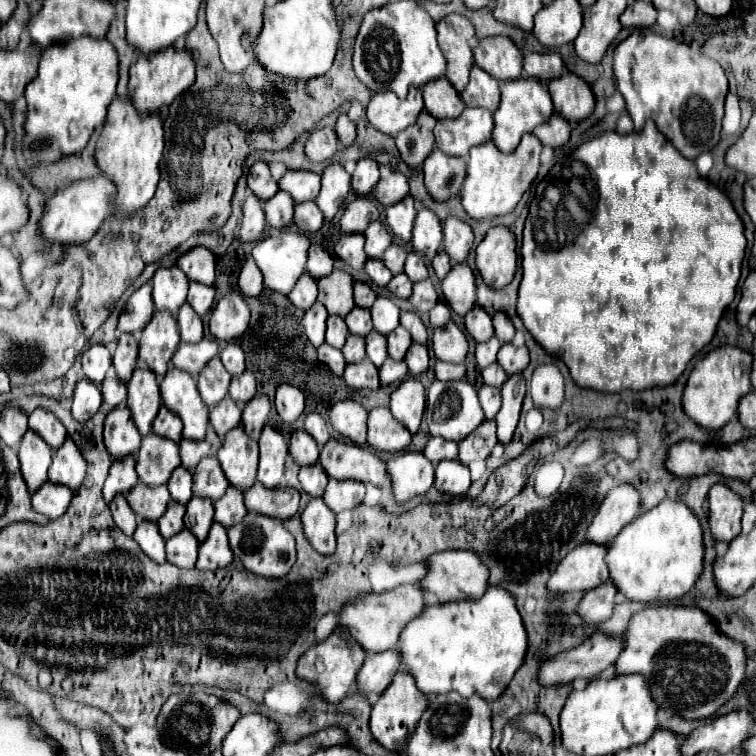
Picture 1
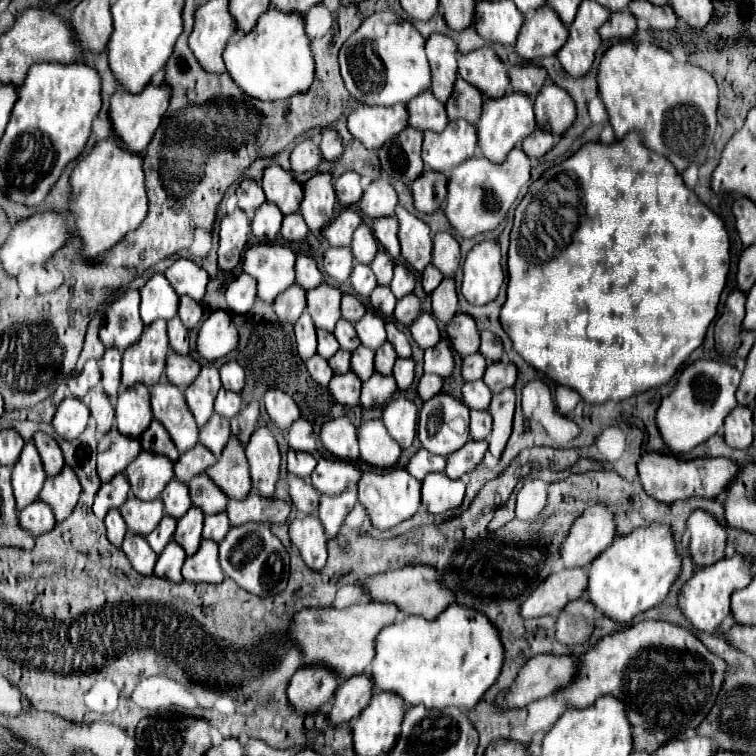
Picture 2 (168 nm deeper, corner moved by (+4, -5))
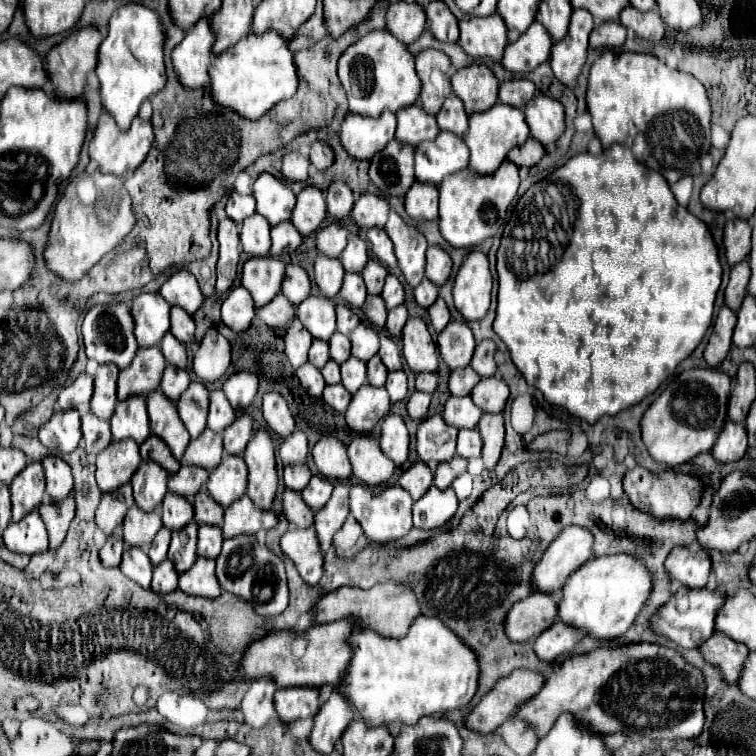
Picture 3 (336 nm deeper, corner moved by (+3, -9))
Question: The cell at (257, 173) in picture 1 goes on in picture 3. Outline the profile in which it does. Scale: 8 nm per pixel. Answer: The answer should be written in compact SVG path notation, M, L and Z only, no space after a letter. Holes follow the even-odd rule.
M233 192L229 196L229 202L227 202L227 216L235 222L243 222L245 218L249 218L251 214L255 214L255 198L251 194L239 194L239 192Z

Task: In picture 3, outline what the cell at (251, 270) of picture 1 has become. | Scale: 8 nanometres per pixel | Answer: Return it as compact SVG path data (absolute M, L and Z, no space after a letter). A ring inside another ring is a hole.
M245 286L231 288L229 296L223 300L221 306L221 320L233 332L243 332L251 326L253 318L255 318L255 304L247 288Z

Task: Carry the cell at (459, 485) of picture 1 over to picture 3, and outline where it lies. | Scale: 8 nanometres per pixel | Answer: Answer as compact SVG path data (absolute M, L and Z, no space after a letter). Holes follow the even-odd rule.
M431 486L415 504L413 504L413 524L417 528L429 530L447 524L457 512L457 494L453 488L439 490Z

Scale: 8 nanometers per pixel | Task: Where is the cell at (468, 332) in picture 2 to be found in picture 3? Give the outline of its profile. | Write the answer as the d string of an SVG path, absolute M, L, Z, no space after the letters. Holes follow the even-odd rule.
M451 320L445 326L445 330L439 332L437 344L439 344L439 352L441 352L443 360L447 362L447 366L451 370L465 368L473 358L475 338L473 338L473 332L467 326L467 322Z

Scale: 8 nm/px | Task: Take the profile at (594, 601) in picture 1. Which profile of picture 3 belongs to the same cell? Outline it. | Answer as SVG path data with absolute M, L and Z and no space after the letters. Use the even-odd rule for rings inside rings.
M555 622L535 640L533 648L543 660L557 660L559 656L567 656L579 642L581 634L577 628L563 622Z

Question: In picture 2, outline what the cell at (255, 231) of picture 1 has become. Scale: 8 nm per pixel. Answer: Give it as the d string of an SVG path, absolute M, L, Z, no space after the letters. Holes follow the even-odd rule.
M236 208L232 214L226 214L220 222L220 248L218 248L218 266L222 272L232 272L242 260L242 252L250 234L250 218Z

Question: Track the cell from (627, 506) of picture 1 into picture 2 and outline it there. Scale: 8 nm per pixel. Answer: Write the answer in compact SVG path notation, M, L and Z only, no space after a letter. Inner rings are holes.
M602 504L588 506L572 524L560 544L560 556L566 568L584 568L612 544L616 538L612 514Z

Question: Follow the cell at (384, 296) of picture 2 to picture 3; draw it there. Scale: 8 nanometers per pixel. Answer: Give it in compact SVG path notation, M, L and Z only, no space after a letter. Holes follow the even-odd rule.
M377 294L377 296L367 296L367 302L363 304L363 312L369 318L369 322L373 322L375 326L383 328L385 320L387 320L387 306L385 300Z

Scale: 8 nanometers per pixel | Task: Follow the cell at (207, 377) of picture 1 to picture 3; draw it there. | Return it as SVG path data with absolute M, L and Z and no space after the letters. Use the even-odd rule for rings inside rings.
M191 382L177 402L179 416L189 430L191 438L197 438L207 428L209 412L209 390L203 382Z

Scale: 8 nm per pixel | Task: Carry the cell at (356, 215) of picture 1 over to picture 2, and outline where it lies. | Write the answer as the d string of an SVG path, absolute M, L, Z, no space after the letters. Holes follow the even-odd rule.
M346 208L340 212L336 220L332 220L326 226L324 236L330 242L330 246L348 246L352 242L352 232L358 228L360 222L362 222L360 216L354 210Z

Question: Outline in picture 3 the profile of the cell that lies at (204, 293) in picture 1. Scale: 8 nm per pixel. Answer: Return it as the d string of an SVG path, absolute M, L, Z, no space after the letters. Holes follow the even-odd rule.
M173 306L171 308L171 328L173 336L177 336L181 342L189 342L193 340L193 332L195 332L195 322L193 316L189 316L183 308Z

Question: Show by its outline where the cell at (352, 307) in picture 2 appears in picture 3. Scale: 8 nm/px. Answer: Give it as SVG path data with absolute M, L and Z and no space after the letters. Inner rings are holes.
M337 304L337 330L347 336L353 332L357 324L359 324L357 314L347 304Z

